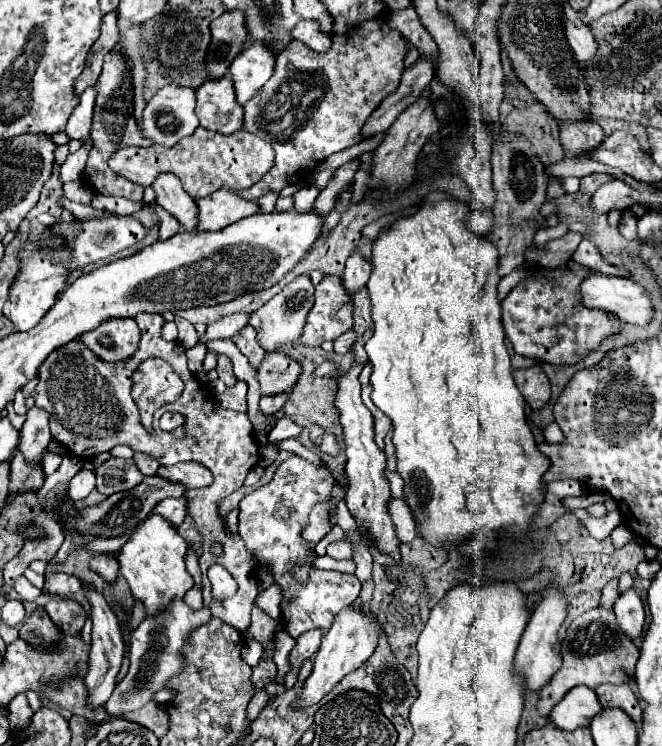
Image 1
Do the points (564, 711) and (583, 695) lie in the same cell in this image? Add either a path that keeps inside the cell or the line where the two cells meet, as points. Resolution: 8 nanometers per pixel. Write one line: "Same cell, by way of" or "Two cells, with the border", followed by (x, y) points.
Same cell, by way of (571, 699)

